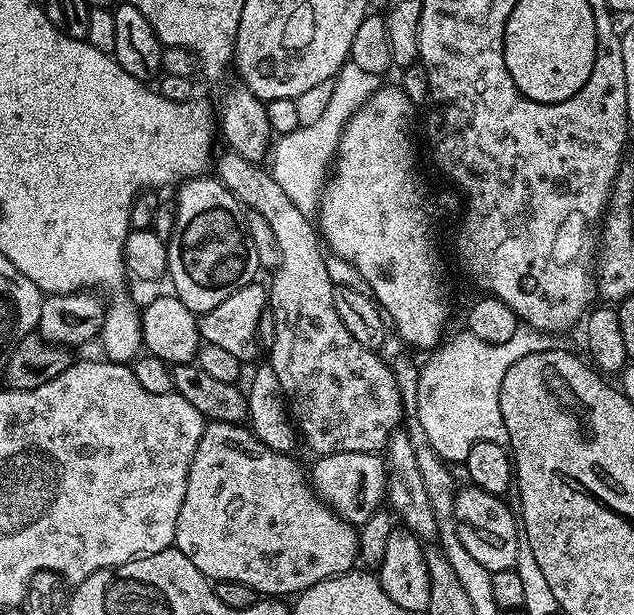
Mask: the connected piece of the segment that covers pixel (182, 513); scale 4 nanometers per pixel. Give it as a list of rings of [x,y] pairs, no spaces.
[[[209,421],[206,424],[203,435],[199,439],[199,447],[195,447],[195,455],[191,459],[191,467],[187,475],[187,495],[183,495],[183,507],[179,507],[179,519],[175,523],[175,547],[179,551],[183,551],[183,555],[187,555],[187,559],[191,559],[191,563],[195,563],[195,567],[199,567],[199,571],[208,577],[210,582],[234,581],[235,583],[243,583],[254,589],[258,595],[264,595],[269,599],[285,599],[288,598],[288,593],[300,594],[323,579],[350,572],[358,564],[357,529],[348,521],[337,516],[314,493],[306,470],[305,473],[301,470],[301,465],[295,458],[296,456],[280,453],[265,446],[253,433],[253,430],[244,424],[232,425],[226,421]]]

